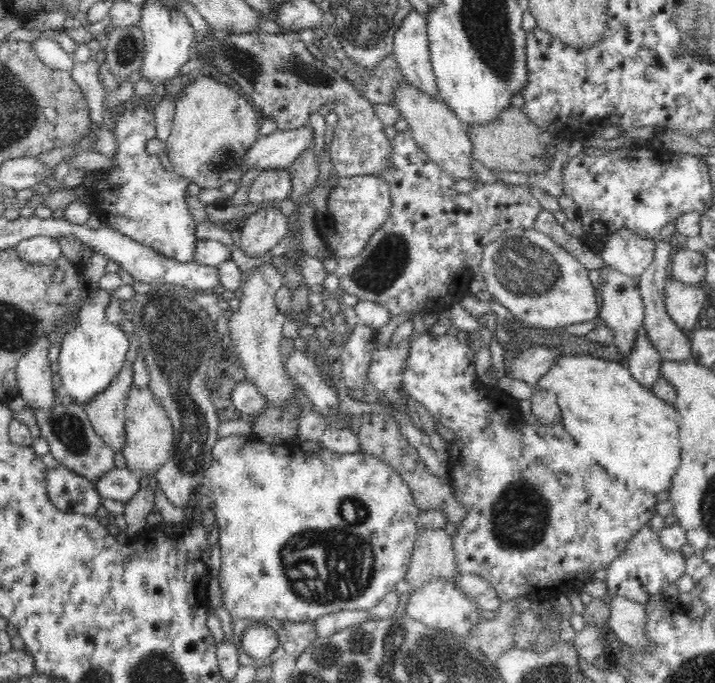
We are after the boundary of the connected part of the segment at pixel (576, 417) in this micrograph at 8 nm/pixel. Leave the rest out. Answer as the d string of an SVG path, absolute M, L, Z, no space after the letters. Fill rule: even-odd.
M563 353L556 364L538 380L533 390L544 389L556 393L562 413L561 423L565 434L570 434L577 443L590 453L596 463L602 465L611 477L621 479L626 484L634 482L642 490L660 494L670 490L672 478L682 462L680 424L682 417L674 404L660 399L650 389L641 385L629 368L620 363L590 355L576 356Z

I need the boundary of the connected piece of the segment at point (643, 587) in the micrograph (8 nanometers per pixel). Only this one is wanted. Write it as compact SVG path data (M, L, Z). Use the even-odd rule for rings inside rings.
M650 525L643 526L636 532L636 536L632 536L632 540L626 544L626 550L620 554L617 560L610 564L607 574L607 587L610 588L610 594L614 597L623 597L624 599L632 600L635 604L644 605L649 602L649 599L654 596L664 595L665 591L676 585L676 582L685 574L686 558L681 551L675 552L669 550L662 545L660 541L660 532L657 529L652 529Z

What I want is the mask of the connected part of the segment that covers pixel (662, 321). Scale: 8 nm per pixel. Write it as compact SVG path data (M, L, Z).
M667 240L656 241L656 252L654 252L654 262L646 268L639 276L639 289L645 304L645 319L643 320L644 329L647 336L656 347L656 351L660 353L663 360L672 360L676 362L684 362L684 360L692 360L692 344L688 333L680 329L678 325L670 317L668 309L666 309L666 301L664 301L664 288L666 288L669 278L669 265L671 264L670 243Z

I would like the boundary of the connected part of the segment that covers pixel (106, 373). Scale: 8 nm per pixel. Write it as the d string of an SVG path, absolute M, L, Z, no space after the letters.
M96 289L90 292L87 300L78 311L80 322L70 328L64 338L58 354L57 380L62 393L74 398L77 404L82 404L104 392L122 372L126 352L128 352L129 333L120 327L106 321L104 310L110 304L110 292L106 289Z

